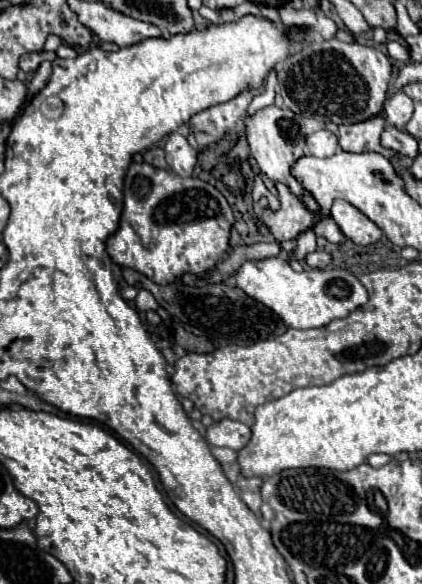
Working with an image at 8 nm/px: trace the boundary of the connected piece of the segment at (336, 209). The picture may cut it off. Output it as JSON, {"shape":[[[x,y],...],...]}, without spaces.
{"shape":[[[334,200],[330,214],[342,234],[358,246],[370,246],[382,236],[382,230],[370,218],[366,218],[358,208],[344,200]]]}

